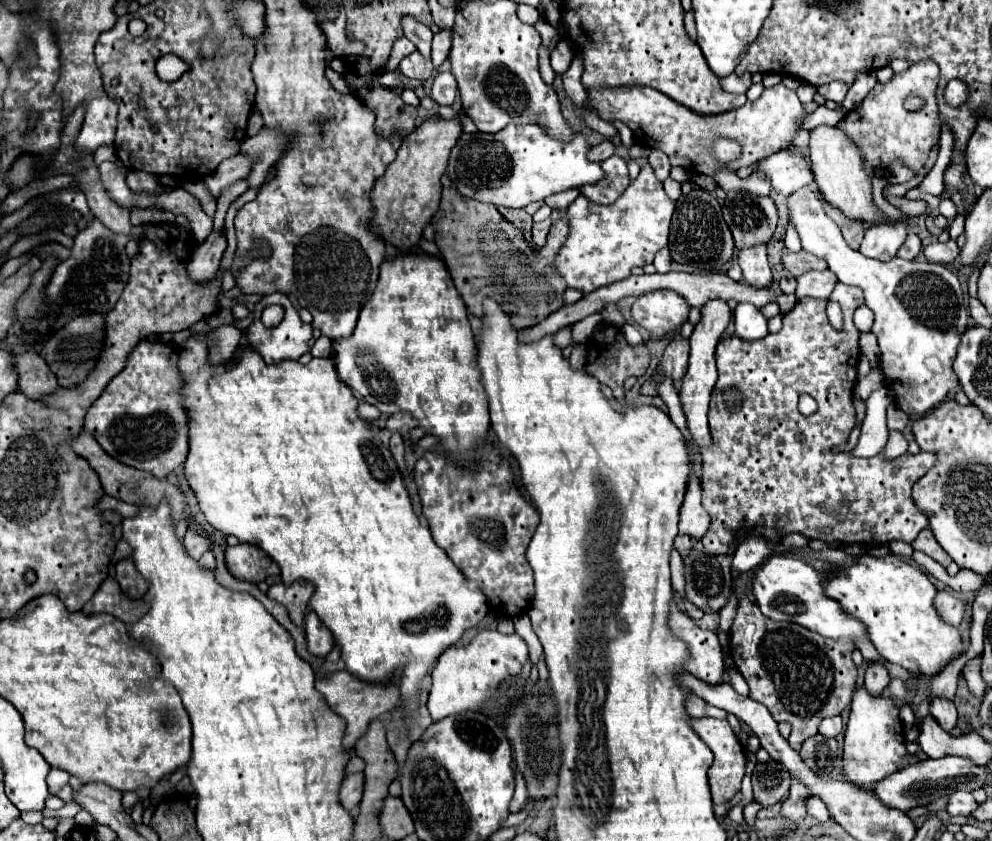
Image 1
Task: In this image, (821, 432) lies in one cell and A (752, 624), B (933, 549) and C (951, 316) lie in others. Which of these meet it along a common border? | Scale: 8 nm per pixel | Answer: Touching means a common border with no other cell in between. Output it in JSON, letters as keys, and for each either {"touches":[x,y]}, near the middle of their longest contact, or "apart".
{"A":"apart","B":{"touches":[918,534]},"C":{"touches":[854,285]}}

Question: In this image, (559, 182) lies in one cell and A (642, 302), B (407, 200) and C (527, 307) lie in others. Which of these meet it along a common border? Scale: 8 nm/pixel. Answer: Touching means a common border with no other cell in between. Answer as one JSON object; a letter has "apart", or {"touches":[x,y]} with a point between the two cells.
{"A":"apart","B":{"touches":[450,151]},"C":{"touches":[472,198]}}

